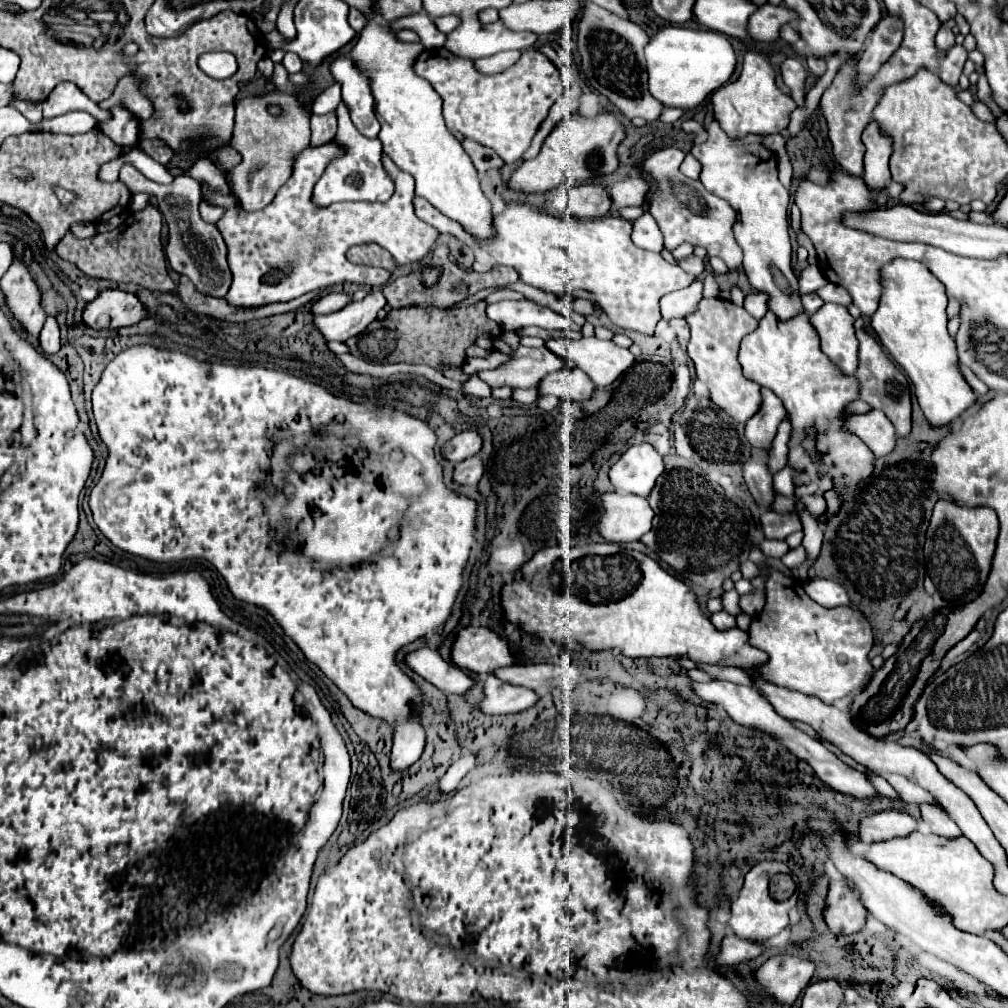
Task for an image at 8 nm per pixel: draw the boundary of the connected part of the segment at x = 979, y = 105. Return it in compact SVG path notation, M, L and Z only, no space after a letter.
M975 100L971 110L982 121L987 121L995 124L996 117L992 114L990 109L984 103Z

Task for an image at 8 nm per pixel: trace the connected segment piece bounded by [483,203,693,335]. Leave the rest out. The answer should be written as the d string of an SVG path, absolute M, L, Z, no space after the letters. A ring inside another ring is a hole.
M513 203L507 205L503 215L495 215L495 225L497 225L497 239L483 243L483 249L487 249L499 265L513 267L523 283L537 287L545 293L553 293L553 295L571 293L575 297L583 297L599 303L599 307L605 311L611 323L627 331L653 335L655 325L661 319L659 299L665 293L683 289L693 281L693 277L687 275L679 265L667 263L659 253L639 249L629 237L631 223L619 215L605 215L603 219L593 219L593 221L583 221L573 217L557 219L539 213L529 205Z

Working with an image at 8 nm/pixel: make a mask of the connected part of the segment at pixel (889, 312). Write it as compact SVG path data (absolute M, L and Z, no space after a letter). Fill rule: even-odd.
M895 257L881 267L881 299L879 309L871 315L871 329L893 361L905 369L915 385L919 407L937 427L957 419L977 397L957 369L957 351L947 333L945 309L945 285L921 261Z

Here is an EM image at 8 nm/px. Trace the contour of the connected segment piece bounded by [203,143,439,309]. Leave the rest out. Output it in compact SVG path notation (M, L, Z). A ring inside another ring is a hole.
M335 143L321 147L305 147L297 155L291 179L277 191L275 199L261 211L235 211L235 197L223 197L203 187L203 199L211 205L221 205L227 213L217 221L217 227L229 249L229 267L233 283L225 301L233 307L263 307L269 303L287 303L305 293L335 287L341 283L355 283L367 287L381 287L389 281L391 271L383 267L353 265L345 259L345 251L361 243L377 243L387 249L397 265L415 263L437 239L437 231L423 223L413 209L413 177L389 159L383 161L389 175L395 179L395 193L385 203L333 203L329 207L313 207L309 195L315 181L325 171L327 163L341 151Z

